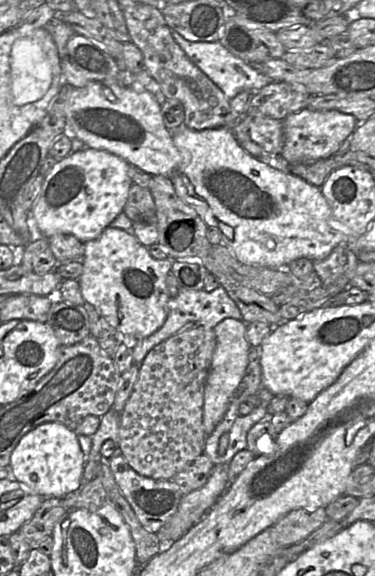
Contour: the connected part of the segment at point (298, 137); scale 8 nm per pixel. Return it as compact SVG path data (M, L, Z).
M304 108L288 115L283 121L283 148L280 156L289 164L313 163L335 155L341 144L354 133L358 120L336 110L318 111Z

